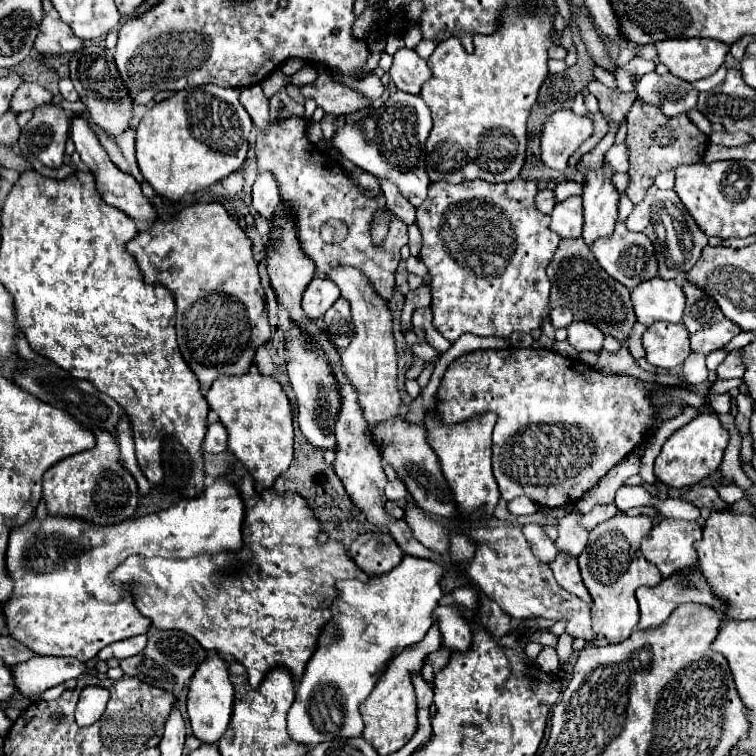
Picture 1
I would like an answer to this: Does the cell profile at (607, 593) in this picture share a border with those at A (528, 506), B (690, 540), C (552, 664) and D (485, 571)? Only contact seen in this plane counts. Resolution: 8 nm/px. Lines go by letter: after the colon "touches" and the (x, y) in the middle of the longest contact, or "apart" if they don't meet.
A: apart
B: touches (645, 555)
C: apart
D: touches (591, 622)

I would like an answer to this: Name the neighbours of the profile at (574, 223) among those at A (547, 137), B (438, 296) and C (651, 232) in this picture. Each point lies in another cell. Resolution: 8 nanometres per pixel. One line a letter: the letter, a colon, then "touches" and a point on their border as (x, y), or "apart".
A: apart
B: touches (551, 229)
C: apart

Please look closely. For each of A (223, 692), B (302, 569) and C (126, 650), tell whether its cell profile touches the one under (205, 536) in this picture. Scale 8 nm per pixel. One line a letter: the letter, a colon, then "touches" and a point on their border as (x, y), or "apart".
A: apart
B: touches (186, 558)
C: touches (120, 640)

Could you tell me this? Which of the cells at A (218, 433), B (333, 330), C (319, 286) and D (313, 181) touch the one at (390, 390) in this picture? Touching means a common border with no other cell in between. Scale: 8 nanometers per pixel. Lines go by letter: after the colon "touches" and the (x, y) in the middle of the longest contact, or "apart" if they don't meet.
A: apart
B: touches (352, 322)
C: touches (336, 285)
D: touches (364, 275)

